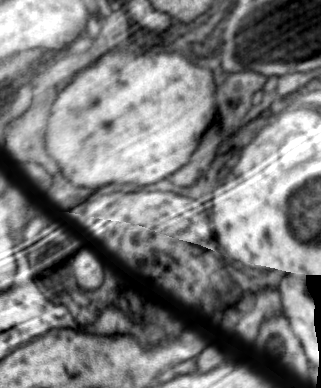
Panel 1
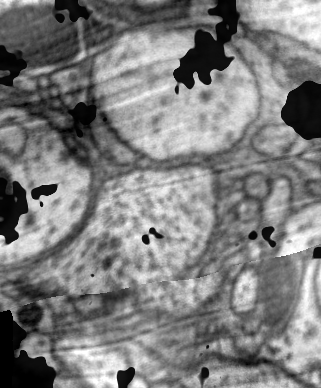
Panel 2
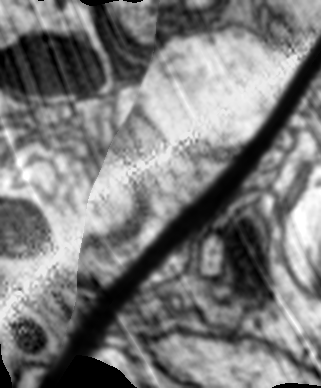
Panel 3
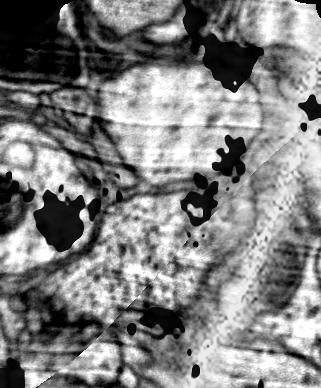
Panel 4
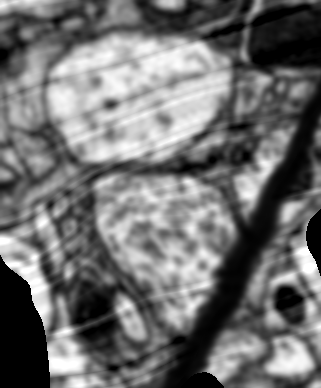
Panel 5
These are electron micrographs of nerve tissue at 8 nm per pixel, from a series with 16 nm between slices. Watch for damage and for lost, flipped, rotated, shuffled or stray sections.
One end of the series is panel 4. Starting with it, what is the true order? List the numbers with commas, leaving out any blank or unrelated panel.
4, 1, 2, 5, 3

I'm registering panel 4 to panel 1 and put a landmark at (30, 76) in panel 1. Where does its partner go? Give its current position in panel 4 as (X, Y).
(281, 68)

